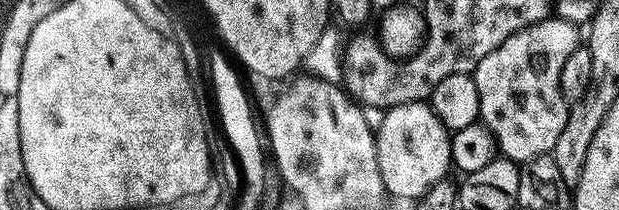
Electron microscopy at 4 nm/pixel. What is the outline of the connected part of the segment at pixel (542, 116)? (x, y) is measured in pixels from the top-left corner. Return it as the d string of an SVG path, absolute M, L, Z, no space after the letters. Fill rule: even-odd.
M572 19L540 20L507 38L487 54L471 75L479 90L479 120L497 139L500 155L507 160L524 162L553 151L563 126L567 126L570 105L565 103L559 74L563 62L579 46L578 25ZM577 27L577 28L576 28Z

